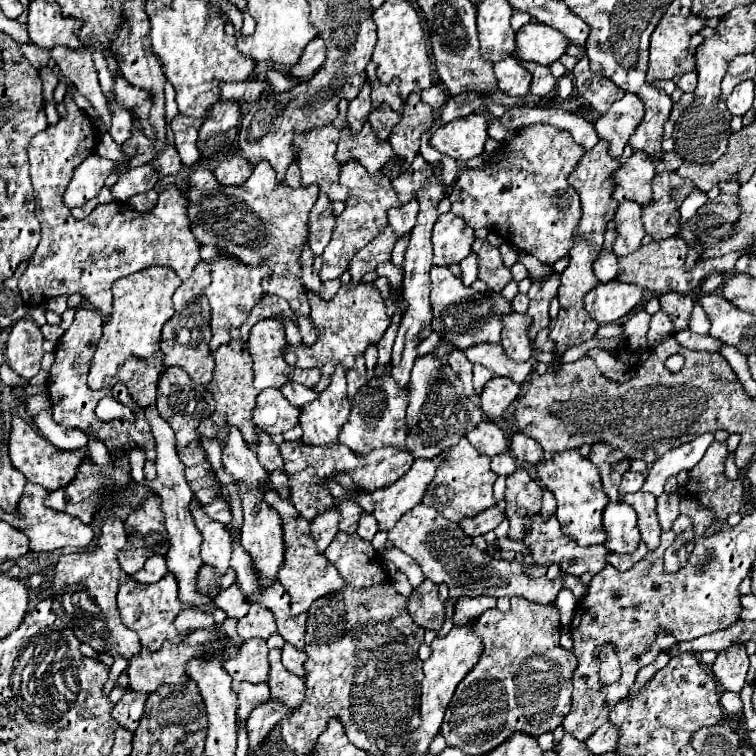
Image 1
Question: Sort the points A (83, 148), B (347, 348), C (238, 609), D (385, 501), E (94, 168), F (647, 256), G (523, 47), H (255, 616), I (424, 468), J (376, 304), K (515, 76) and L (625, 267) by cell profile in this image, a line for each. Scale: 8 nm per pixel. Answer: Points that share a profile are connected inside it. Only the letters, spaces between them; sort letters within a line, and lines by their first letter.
A
B J
C
D I
E
F L
G
H
K

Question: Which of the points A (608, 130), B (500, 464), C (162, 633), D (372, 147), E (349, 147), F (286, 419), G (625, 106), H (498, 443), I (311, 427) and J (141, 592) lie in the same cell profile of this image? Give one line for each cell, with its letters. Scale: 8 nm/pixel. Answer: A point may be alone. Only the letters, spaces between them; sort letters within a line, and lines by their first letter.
A G
B
C J
D E
F
H
I

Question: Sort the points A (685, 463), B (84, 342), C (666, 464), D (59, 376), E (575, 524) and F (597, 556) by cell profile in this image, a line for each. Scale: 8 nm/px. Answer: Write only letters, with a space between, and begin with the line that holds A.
A C
B D
E
F

